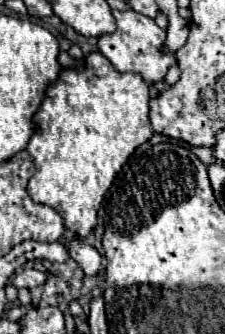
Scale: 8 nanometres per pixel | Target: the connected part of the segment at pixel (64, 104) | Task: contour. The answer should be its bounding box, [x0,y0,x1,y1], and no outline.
[28,52,152,238]

